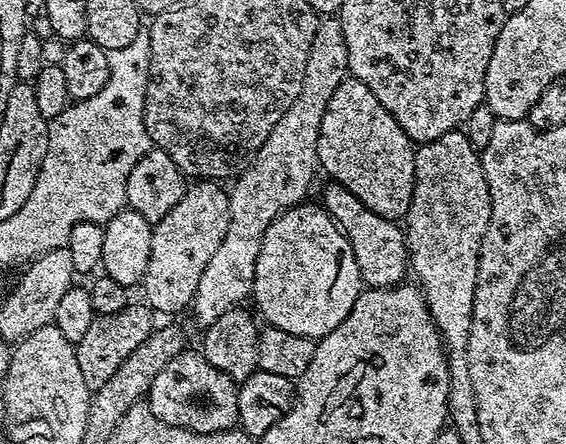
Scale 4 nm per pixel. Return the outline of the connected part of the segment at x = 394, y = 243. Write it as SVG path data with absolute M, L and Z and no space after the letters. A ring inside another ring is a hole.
M333 182L327 183L320 203L326 213L340 226L356 254L356 266L362 271L362 282L366 288L394 288L403 283L408 276L410 249L406 246L406 233L403 225L396 220L389 220L364 206L356 194L344 186Z

